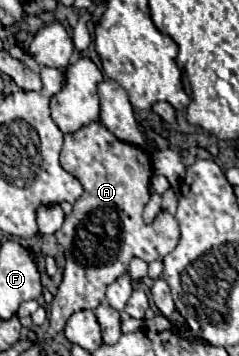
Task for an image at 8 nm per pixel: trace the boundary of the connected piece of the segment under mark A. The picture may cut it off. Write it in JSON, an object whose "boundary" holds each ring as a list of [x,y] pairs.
{"boundary":[[[95,120],[77,132],[65,134],[61,166],[83,184],[85,192],[75,202],[73,214],[55,232],[57,242],[65,248],[67,266],[51,302],[49,338],[63,330],[73,312],[95,310],[105,298],[107,284],[127,272],[135,256],[145,262],[163,260],[179,242],[179,224],[169,212],[159,212],[149,226],[143,224],[141,214],[149,202],[149,182],[153,176],[153,160],[147,150],[119,140]]]}

